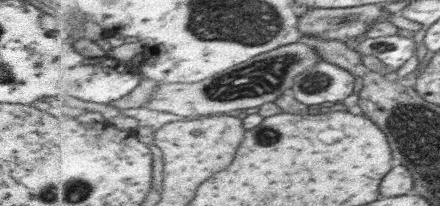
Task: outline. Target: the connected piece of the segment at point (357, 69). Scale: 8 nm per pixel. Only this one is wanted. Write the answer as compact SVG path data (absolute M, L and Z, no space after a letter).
M302 36L300 41L316 48L324 61L341 66L356 76L363 77L371 71L362 63L361 54L345 42L324 40L317 36Z

